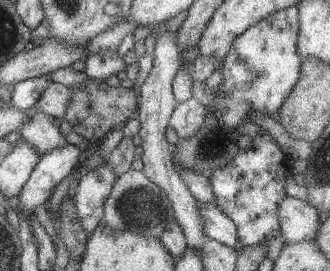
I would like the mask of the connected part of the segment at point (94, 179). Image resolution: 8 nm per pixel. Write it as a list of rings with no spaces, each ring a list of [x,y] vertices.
[[[106,163],[80,177],[72,200],[80,229],[87,236],[101,224],[103,205],[115,181],[114,172]]]

